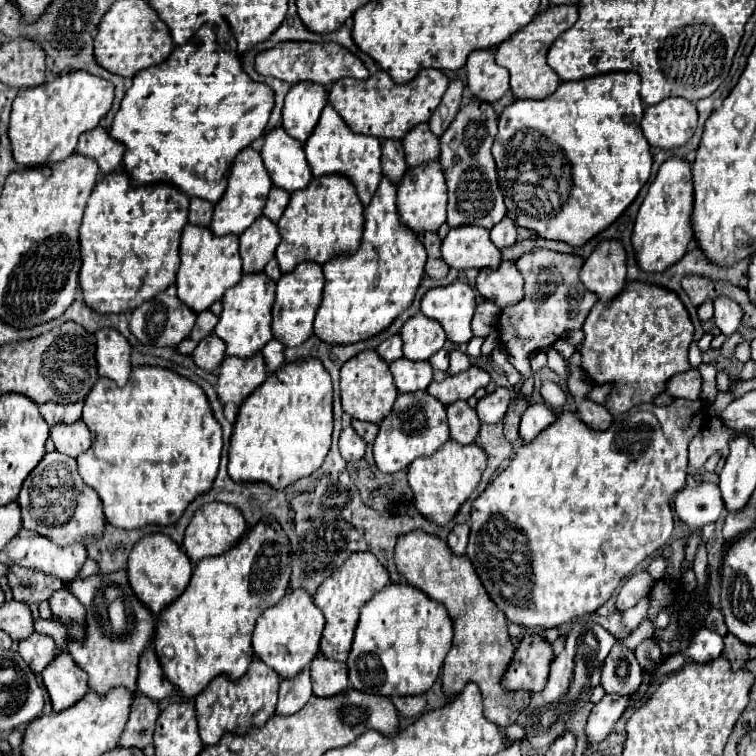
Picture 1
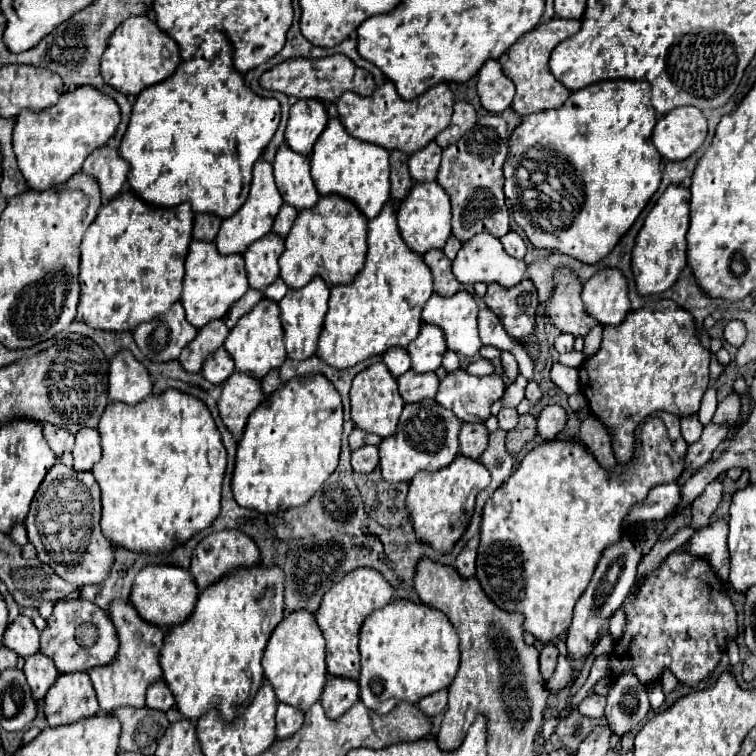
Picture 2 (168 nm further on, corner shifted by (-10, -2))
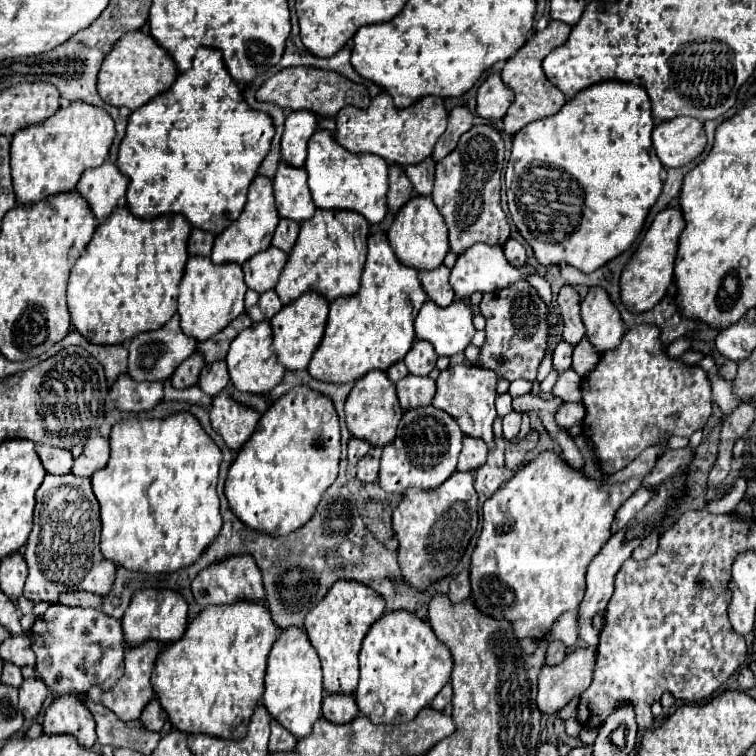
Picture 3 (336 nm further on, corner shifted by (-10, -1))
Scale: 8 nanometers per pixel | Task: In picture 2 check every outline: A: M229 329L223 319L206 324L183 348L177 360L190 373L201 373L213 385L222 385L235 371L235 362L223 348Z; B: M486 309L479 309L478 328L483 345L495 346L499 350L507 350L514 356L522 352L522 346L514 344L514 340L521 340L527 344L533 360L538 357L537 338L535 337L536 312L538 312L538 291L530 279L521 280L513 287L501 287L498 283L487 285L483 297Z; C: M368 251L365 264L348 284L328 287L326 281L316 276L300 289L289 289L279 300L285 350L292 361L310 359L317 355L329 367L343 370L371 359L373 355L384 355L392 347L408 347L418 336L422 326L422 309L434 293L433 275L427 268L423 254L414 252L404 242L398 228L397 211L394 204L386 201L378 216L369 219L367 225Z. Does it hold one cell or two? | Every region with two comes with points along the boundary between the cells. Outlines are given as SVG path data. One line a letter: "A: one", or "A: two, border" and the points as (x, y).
A: two, border (222, 347), (214, 349), (203, 360), (201, 372)
B: two, border (487, 308), (498, 318), (505, 331), (514, 339)
C: two, border (331, 287), (327, 302), (328, 307), (318, 337), (315, 354)

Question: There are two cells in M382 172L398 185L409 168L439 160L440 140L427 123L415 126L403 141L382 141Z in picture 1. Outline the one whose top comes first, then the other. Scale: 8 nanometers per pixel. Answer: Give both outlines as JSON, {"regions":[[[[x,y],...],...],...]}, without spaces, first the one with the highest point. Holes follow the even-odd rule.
{"regions":[[[[427,123],[415,126],[402,141],[406,165],[409,168],[439,160],[440,140],[432,134]]],[[[382,141],[382,172],[390,182],[398,185],[409,167],[406,165],[402,141]]]]}

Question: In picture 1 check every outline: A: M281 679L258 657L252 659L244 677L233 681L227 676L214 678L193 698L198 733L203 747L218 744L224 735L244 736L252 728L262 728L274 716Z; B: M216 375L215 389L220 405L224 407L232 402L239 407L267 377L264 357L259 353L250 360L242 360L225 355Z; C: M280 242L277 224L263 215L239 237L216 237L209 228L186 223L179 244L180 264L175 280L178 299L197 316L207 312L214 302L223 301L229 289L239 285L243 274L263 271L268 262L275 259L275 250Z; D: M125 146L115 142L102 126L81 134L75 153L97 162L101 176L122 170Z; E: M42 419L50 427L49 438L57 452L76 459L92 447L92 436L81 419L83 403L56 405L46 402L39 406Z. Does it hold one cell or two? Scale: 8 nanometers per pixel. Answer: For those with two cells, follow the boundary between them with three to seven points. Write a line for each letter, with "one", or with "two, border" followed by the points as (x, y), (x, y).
A: one
B: one
C: two, border (239, 237), (238, 252), (243, 273)
D: one
E: two, border (80, 420), (70, 424), (56, 424), (50, 428)

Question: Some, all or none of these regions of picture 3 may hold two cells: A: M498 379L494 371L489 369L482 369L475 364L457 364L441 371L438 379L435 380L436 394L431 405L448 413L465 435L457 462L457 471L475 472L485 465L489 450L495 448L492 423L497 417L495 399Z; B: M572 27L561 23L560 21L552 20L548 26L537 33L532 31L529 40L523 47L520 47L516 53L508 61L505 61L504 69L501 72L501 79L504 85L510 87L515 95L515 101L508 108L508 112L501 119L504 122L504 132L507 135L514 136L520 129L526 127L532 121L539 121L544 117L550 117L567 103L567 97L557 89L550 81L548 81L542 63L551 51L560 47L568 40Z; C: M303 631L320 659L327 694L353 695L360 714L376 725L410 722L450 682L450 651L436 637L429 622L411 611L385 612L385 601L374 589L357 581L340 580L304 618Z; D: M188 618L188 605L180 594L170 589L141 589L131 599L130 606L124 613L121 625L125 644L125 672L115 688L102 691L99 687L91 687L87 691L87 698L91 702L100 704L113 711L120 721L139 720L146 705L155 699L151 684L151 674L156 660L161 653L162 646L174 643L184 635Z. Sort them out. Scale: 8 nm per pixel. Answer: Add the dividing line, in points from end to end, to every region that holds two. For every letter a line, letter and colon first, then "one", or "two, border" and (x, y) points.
A: two, border (465, 436), (480, 438), (489, 449)
B: one
C: two, border (384, 611), (369, 627), (361, 640), (357, 656), (358, 680), (353, 694)
D: two, border (162, 645), (151, 639), (141, 645), (125, 648)

